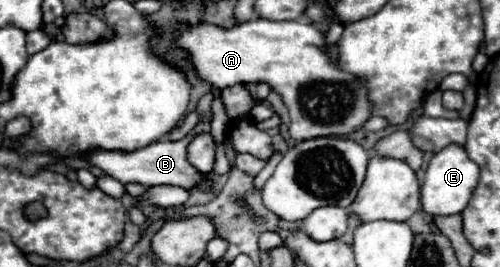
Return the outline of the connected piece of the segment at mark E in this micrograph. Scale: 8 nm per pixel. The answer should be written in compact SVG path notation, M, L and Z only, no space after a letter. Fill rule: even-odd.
M449 145L447 149L433 155L427 165L427 173L421 185L421 207L427 215L457 215L461 213L473 197L473 191L479 183L479 165L475 165L463 147Z

